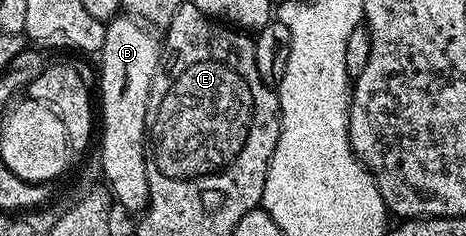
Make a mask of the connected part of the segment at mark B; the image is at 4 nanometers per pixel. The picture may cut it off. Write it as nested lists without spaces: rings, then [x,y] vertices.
[[[118,16],[105,23],[105,39],[99,51],[101,58],[101,102],[99,98],[99,147],[103,156],[103,182],[110,195],[117,198],[134,216],[149,205],[147,184],[147,131],[145,117],[149,107],[149,93],[153,77],[163,57],[163,42],[146,23],[132,16]]]

